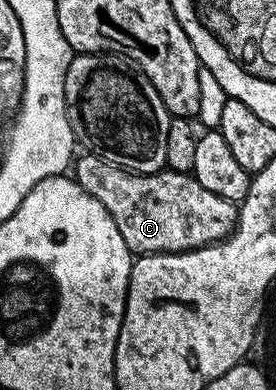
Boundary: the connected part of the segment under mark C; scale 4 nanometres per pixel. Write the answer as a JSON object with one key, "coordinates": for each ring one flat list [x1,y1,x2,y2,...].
{"coordinates":[[82,153,73,160,72,177,92,197,96,197,96,201,100,201,108,213,112,213,112,221,116,221,116,229,120,229,124,245,128,245,135,256,155,255,165,251,191,251,197,247,221,243,238,226,239,204,204,189,204,185,200,185,193,174,184,171,163,169,154,175,138,175,134,171,125,171,123,167,112,165,98,155]]}

